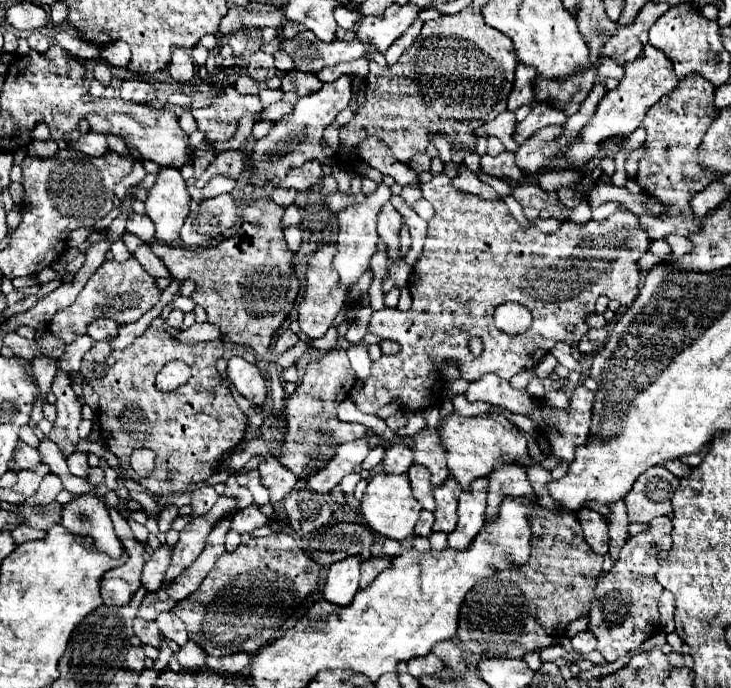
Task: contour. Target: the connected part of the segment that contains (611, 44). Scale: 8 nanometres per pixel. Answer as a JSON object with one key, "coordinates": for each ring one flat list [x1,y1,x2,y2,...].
{"coordinates":[[645,3,635,21,631,25,619,27,617,35,613,35,603,45,601,57,617,57,621,65,625,61,637,59,641,55,641,49,647,45,649,27,653,25,653,21,657,21,657,17,661,17,661,13,665,13,665,9,669,9,669,5,665,3]]}

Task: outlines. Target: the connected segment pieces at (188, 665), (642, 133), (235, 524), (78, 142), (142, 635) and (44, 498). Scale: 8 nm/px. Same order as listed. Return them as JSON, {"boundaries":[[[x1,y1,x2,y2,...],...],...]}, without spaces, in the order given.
{"boundaries":[[[189,641,187,645,183,645,177,653,175,653,179,665,183,669,199,669,199,667,205,667,205,657,207,655,201,655,201,647,193,641]],[[638,127,634,133,632,133,626,140,623,142,623,146,629,151,638,149,643,145,646,139,646,130,643,127]],[[249,505,247,509,235,513,231,517,231,531,237,531,237,533,251,533,253,529,261,527,261,525,267,525,269,521,279,521,277,513,273,515,261,515,257,505]],[[89,131,85,137,75,139,73,149,75,151,81,151,81,153,87,153,87,155,103,155,103,153,109,151,109,145,107,145,107,139,105,137]],[[135,619,135,635,143,641,145,645,153,645,153,647,160,647,160,639,161,635,159,635,159,629,157,629,157,625,155,625,155,621,153,623,145,623,145,621,141,621,141,619]],[[49,473,43,477,41,485,39,485,39,491,33,495,33,505,47,505,47,503,53,503,57,493,63,489,63,483,57,475]]]}

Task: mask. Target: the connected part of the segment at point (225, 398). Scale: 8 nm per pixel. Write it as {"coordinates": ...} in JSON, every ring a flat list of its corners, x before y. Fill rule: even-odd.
{"coordinates":[[155,317,145,333,135,337,123,351,111,349,111,339,103,339,95,341,91,351,85,353,81,375,101,399,99,425,105,445,119,457,123,469,129,469,129,457,135,449,147,447,157,455,153,473,145,479,135,479,149,493,163,497,183,495,189,485,207,481,219,467,223,455,241,443,249,417,245,417,227,385,217,375,215,363,221,357,221,339,201,345,183,343,165,331,165,321,161,317],[107,357,115,357,115,363,109,365],[173,359,191,365,193,375,181,387,181,393,163,395,155,389,155,375],[97,365,105,369,103,377,95,373]]}

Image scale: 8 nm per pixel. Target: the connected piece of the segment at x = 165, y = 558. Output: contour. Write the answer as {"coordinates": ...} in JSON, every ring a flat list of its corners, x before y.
{"coordinates":[[163,543,153,553,153,557,143,565,143,585,147,587,147,591,155,591,161,585,163,575,169,567,169,561,171,561,171,547]]}

